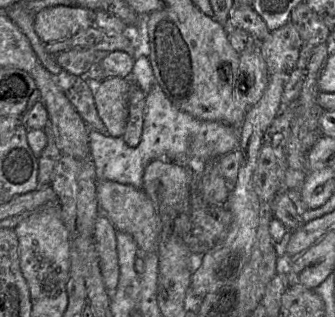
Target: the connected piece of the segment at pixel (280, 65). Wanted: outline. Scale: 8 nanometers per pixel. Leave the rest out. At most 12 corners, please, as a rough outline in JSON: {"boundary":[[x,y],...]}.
{"boundary":[[290,21],[259,43],[269,74],[296,69],[303,41]]}

